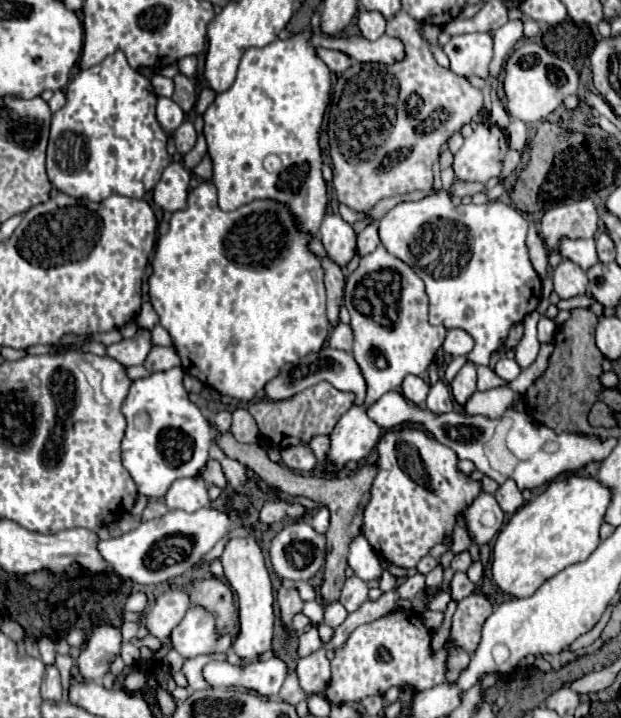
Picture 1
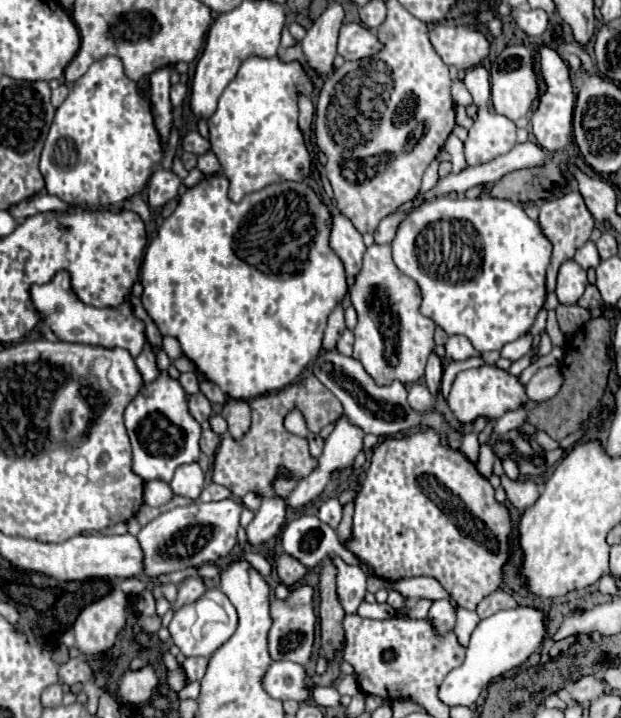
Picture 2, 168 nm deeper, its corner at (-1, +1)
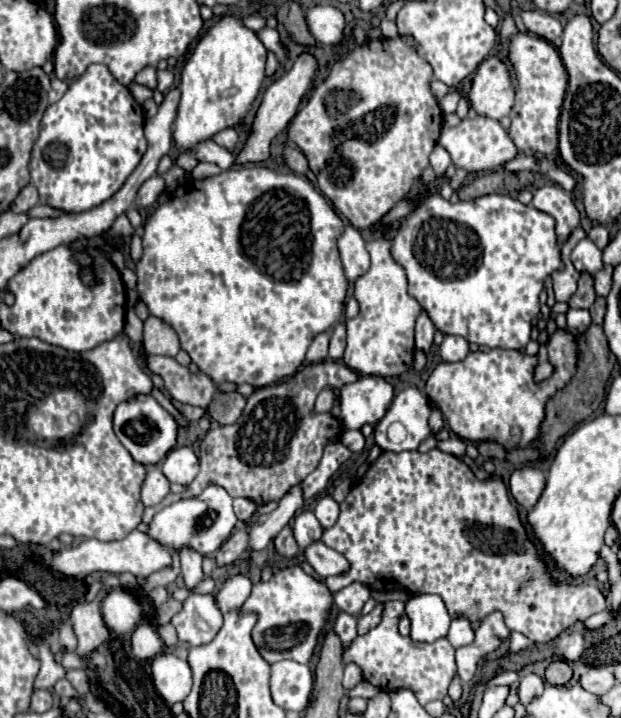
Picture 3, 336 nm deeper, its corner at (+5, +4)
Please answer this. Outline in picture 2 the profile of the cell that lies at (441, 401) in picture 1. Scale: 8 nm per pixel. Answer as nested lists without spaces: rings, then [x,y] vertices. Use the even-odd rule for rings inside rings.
[[[432,353],[430,359],[428,359],[428,365],[426,365],[426,385],[428,385],[432,395],[440,393],[440,381],[442,381],[442,363]]]

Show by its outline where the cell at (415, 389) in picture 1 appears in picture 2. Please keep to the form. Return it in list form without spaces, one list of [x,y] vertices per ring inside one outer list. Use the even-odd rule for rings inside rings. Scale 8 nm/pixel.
[[[414,383],[414,385],[408,389],[408,403],[410,403],[416,411],[426,411],[428,407],[432,407],[434,397],[430,395],[430,391],[428,391],[426,385]]]

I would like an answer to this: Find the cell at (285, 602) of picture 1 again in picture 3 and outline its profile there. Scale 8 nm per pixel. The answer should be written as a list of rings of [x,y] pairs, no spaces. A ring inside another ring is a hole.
[[[284,526],[282,532],[274,538],[274,544],[276,544],[276,550],[284,556],[284,558],[292,558],[294,554],[298,554],[298,544],[294,540],[294,534],[292,534],[292,526]]]

